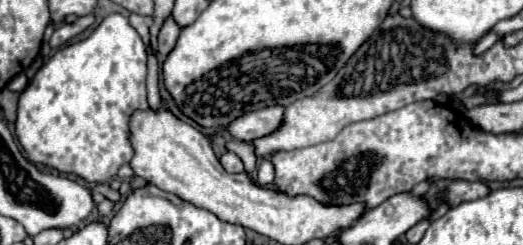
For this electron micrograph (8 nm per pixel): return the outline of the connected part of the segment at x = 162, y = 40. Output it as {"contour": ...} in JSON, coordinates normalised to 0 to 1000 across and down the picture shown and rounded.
{"contour":[[[319,65],[312,82],[312,106],[308,106],[304,139],[300,139],[300,204],[304,204],[308,237],[315,237],[323,220],[323,204],[335,188],[335,163],[338,163],[342,131],[346,131],[346,114],[331,82],[331,65]]]}

